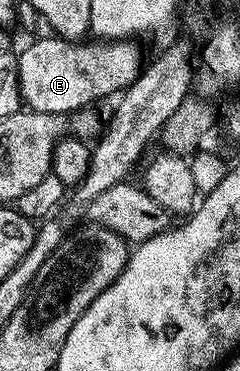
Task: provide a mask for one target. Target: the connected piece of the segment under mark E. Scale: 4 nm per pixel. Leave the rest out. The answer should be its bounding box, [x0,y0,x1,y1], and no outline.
[17,34,144,116]

